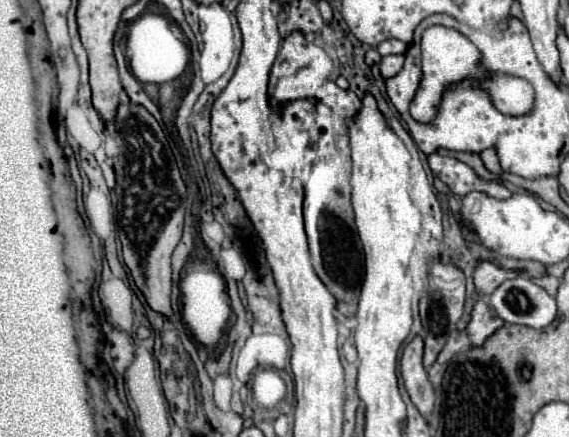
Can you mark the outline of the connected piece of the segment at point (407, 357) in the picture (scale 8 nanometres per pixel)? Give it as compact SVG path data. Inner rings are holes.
M415 337L401 355L401 377L405 381L407 393L413 401L413 405L419 409L423 417L427 417L433 411L435 403L435 389L431 381L427 379L427 371L423 367L423 339Z

